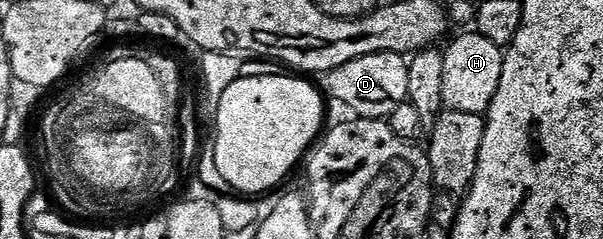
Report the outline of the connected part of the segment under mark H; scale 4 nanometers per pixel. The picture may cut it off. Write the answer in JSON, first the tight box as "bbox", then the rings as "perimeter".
{"bbox":[443,30,504,116],"perimeter":[[[468,30],[464,36],[457,37],[443,52],[444,105],[450,110],[461,110],[465,114],[483,116],[497,94],[497,86],[501,86],[504,55],[504,49],[493,46],[493,42],[489,42],[489,38],[485,38],[480,32]]]}

